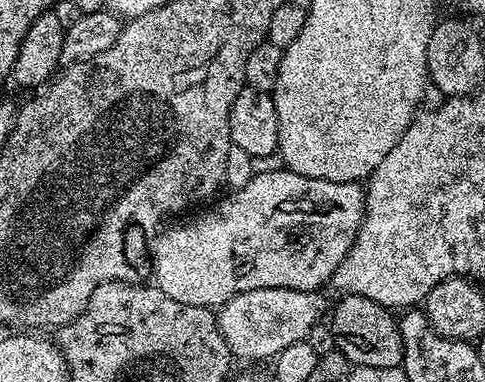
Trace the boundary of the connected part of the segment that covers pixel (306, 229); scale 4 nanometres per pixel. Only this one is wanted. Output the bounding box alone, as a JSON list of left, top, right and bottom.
[151,169,365,309]

